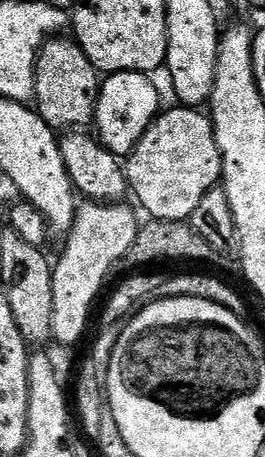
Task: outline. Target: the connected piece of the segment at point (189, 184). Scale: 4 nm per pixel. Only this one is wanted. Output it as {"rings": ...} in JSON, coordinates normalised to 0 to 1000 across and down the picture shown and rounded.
{"rings":[[[687,230],[660,239],[623,239],[475,346],[494,431],[528,440],[525,457],[543,457],[562,479],[596,486],[709,486],[762,429],[834,405],[842,376],[789,252]]]}

